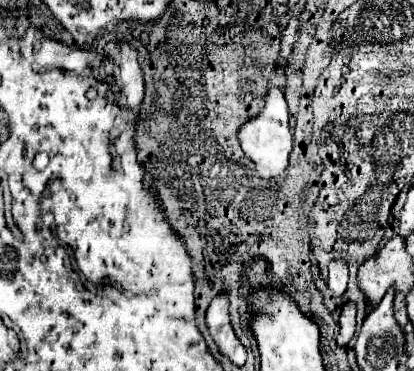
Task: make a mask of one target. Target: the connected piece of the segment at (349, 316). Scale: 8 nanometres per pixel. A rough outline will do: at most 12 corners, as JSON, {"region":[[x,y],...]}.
{"region":[[346,302],[340,314],[338,346],[346,346],[356,328],[356,304]]}

